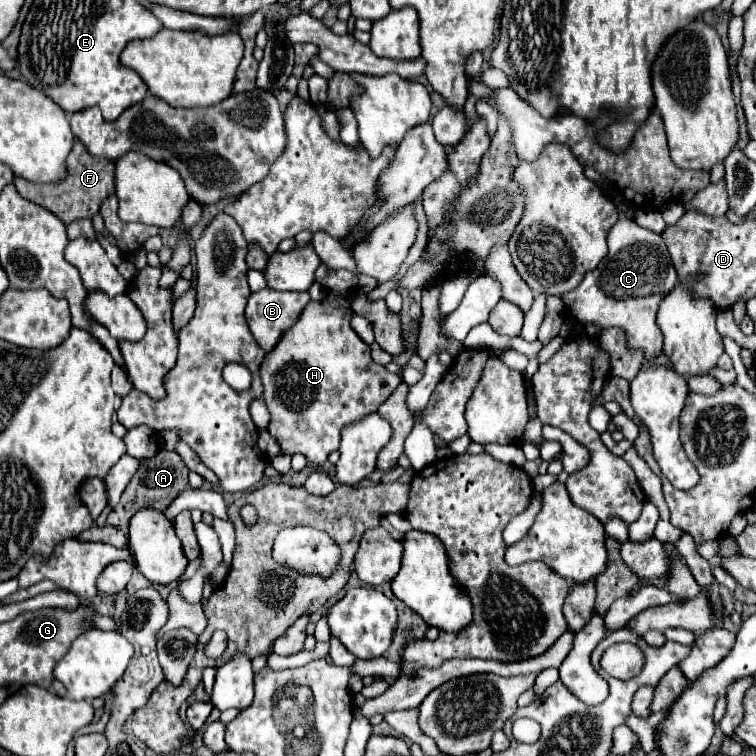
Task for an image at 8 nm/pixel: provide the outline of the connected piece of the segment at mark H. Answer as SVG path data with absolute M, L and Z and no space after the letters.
M327 293L323 301L309 301L301 313L301 319L281 337L277 347L267 353L261 365L261 381L265 387L263 395L271 413L267 431L279 443L283 453L301 453L313 465L323 465L329 453L339 449L341 429L345 425L375 413L401 383L399 375L389 373L385 365L379 365L371 359L369 345L351 327L351 317L351 297L345 293Z

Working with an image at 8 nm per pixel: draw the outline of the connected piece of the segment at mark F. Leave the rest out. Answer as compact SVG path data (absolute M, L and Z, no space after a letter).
M75 139L73 149L67 157L67 177L59 181L59 185L33 185L31 181L23 181L21 177L15 177L15 187L21 197L49 209L55 213L65 225L69 225L73 219L79 217L91 217L99 211L99 205L105 197L115 193L115 163L107 161L103 157L91 157L87 149Z

